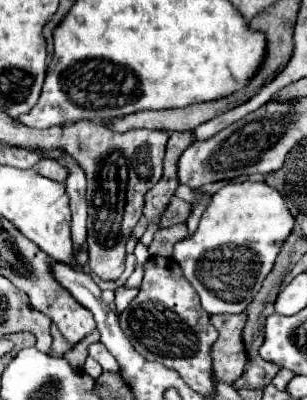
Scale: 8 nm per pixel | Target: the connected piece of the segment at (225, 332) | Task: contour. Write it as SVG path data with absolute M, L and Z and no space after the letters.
M245 312L241 314L219 314L211 316L211 324L219 332L215 346L211 346L213 376L217 382L233 384L245 368L245 350L241 340L241 330L245 326Z

